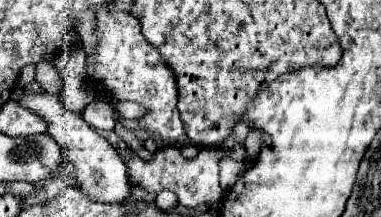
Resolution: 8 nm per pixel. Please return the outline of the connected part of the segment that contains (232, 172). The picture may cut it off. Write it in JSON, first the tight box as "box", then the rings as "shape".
{"box":[220,159,246,189],"shape":[[[222,159],[220,163],[220,183],[224,189],[232,187],[236,183],[236,179],[242,175],[242,171],[246,171],[246,165],[242,161],[234,161],[234,159]]]}

